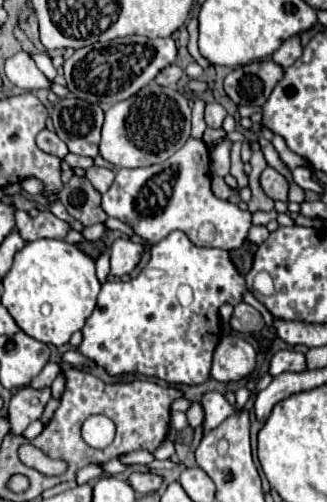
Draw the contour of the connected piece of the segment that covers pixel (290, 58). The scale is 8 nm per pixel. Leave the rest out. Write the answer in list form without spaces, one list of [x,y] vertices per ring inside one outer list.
[[[294,36],[290,40],[286,40],[274,54],[272,54],[272,60],[282,66],[282,68],[288,68],[290,64],[294,64],[298,58],[302,56],[302,46],[300,46],[300,38]]]

